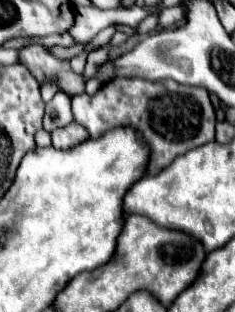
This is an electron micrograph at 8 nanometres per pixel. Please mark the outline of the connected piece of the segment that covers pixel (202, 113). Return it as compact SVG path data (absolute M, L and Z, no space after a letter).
M114 77L106 81L96 95L76 95L72 99L72 113L74 121L84 125L92 139L114 127L132 127L134 131L142 133L150 147L150 159L144 175L154 175L188 149L214 141L216 117L212 117L208 91L202 91L200 87L186 87L174 81Z

